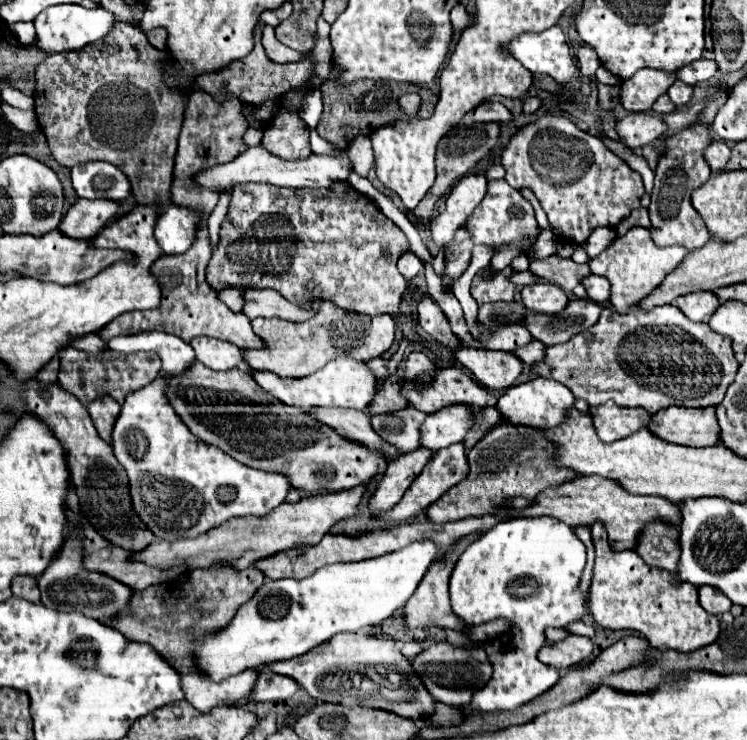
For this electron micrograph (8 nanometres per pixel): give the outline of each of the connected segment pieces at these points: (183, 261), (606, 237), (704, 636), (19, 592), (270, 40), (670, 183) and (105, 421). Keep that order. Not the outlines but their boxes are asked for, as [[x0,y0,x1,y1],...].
[[96,220,266,350],[582,228,616,258],[588,522,720,652],[12,576,40,604],[262,26,302,64],[648,86,728,250],[86,396,120,442]]

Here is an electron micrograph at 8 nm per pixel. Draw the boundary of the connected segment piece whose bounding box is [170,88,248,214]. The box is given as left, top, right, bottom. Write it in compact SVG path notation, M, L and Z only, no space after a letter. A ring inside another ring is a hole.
M196 88L194 92L188 94L184 124L182 124L182 132L180 132L180 138L178 138L174 184L172 184L172 190L170 190L174 204L200 208L200 210L206 210L208 214L212 212L212 208L218 202L218 192L204 190L204 188L194 188L192 186L192 176L202 168L230 162L240 152L244 152L242 134L244 134L246 126L248 126L248 122L242 116L240 100L236 96L228 96L226 100L218 102L218 100L214 100L214 96L210 96L208 92L204 92L200 88Z

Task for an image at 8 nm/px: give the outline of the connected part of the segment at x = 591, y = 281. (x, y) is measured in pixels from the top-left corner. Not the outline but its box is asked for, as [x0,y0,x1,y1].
[582,274,610,304]

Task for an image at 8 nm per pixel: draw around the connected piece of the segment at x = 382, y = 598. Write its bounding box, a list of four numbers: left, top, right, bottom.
[196,540,438,682]

